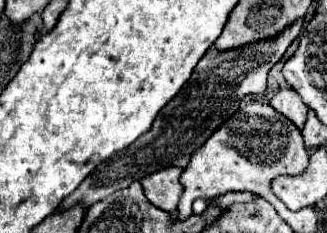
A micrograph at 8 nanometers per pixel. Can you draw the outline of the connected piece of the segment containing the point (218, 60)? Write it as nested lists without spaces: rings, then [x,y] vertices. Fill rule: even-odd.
[[[304,19],[292,23],[276,37],[220,51],[216,47],[210,47],[208,53],[198,61],[192,77],[182,87],[182,91],[166,103],[166,107],[158,113],[154,119],[150,131],[146,135],[138,137],[130,147],[118,151],[110,159],[102,161],[74,191],[74,195],[68,195],[60,209],[72,207],[72,203],[84,203],[86,207],[94,205],[96,201],[104,199],[106,195],[130,187],[132,181],[140,181],[148,177],[150,173],[156,173],[166,167],[182,167],[186,169],[190,163],[190,157],[196,149],[202,147],[202,143],[222,125],[226,119],[230,119],[236,111],[240,101],[246,95],[262,95],[266,91],[266,77],[268,71],[282,59],[290,43],[300,35]]]

